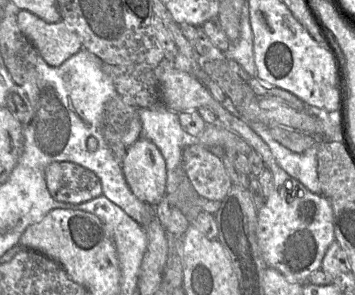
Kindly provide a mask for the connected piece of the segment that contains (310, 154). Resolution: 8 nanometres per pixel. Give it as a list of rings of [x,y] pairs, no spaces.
[[[255,122],[247,123],[267,144],[280,168],[312,193],[322,194],[317,171],[316,147],[312,147],[304,153],[292,152],[271,136],[267,125]]]

